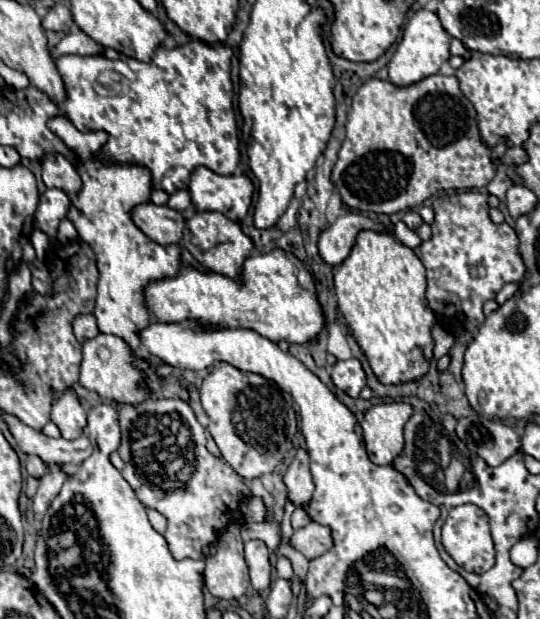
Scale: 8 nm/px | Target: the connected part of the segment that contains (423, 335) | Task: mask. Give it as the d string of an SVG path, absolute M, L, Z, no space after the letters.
M360 231L350 255L334 269L334 287L338 295L338 309L346 317L350 331L358 345L362 347L372 371L376 377L386 383L404 383L422 377L428 371L428 363L432 361L432 325L436 321L434 311L426 301L426 271L416 253L400 243L390 231Z

